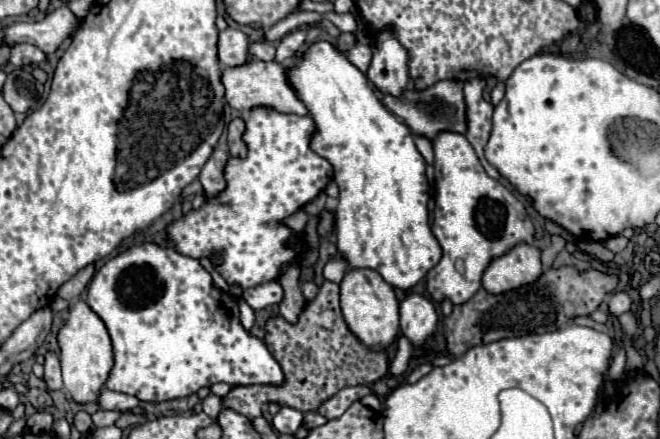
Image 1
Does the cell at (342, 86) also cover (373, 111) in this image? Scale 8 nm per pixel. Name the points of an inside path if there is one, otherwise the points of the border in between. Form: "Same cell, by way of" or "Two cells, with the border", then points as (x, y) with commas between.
Same cell, by way of (364, 98)

